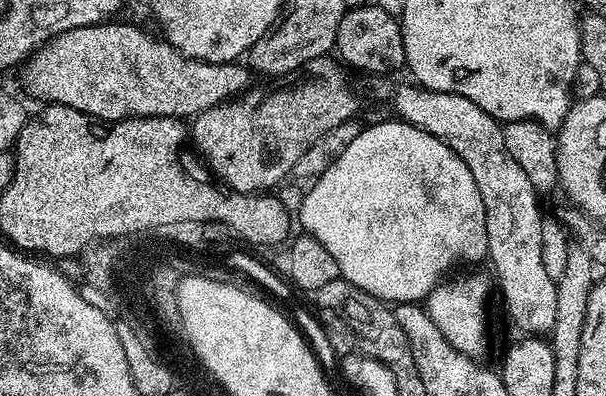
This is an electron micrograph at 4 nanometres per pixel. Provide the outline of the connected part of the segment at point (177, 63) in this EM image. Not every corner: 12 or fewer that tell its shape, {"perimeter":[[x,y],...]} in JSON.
{"perimeter":[[117,21],[40,46],[42,103],[102,124],[192,120],[248,88]]}

